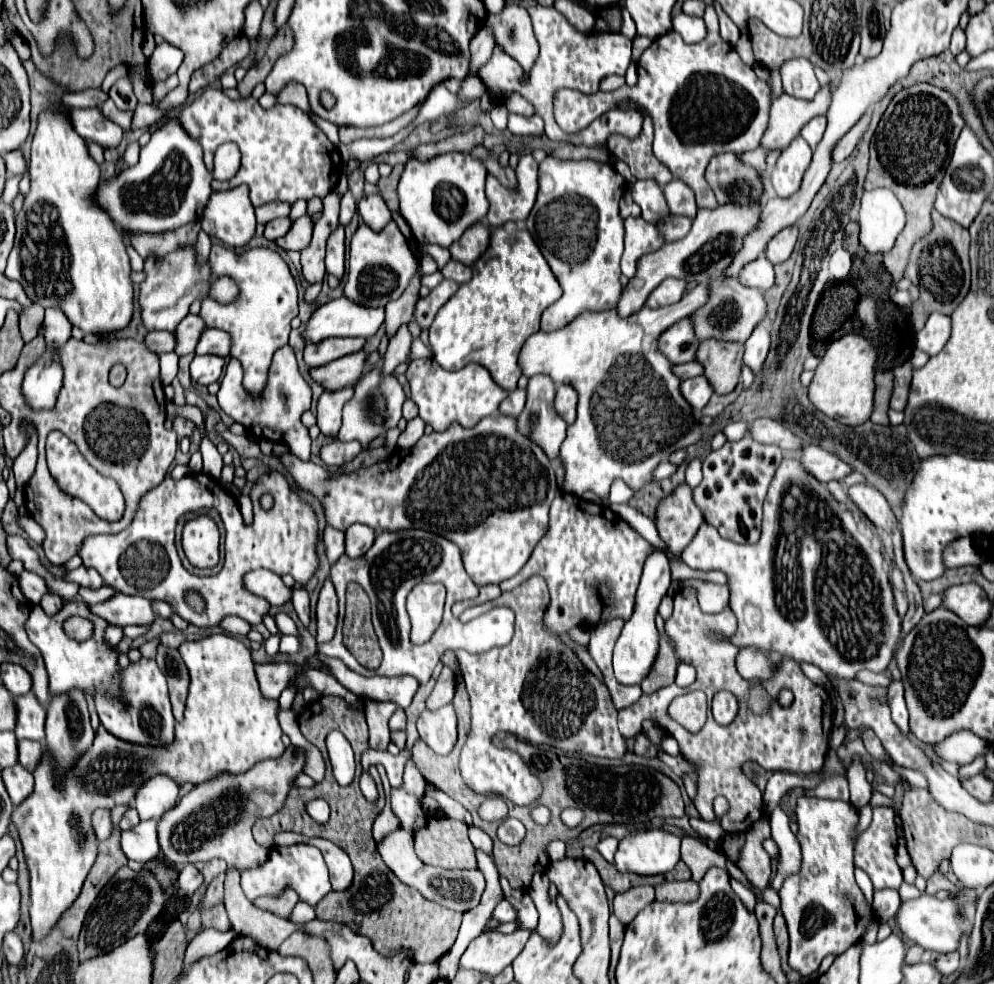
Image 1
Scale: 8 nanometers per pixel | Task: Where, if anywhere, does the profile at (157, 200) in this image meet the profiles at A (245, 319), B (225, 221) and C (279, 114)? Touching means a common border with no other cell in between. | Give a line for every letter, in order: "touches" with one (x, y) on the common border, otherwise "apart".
A: apart
B: touches (205, 206)
C: touches (196, 140)

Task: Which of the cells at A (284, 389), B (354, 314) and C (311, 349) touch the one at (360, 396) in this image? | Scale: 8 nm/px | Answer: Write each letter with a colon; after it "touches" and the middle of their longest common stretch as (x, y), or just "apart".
A: apart
B: apart
C: apart

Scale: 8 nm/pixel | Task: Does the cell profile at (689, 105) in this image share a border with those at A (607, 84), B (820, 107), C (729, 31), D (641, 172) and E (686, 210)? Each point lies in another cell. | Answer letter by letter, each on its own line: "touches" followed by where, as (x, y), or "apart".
A: touches (612, 90)
B: touches (766, 125)
C: touches (719, 27)
D: touches (660, 160)
E: touches (690, 188)

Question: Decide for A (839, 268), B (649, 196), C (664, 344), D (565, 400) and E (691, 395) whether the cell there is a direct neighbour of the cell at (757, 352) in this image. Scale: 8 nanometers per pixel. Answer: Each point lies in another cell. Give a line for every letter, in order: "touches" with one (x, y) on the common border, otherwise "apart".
A: apart
B: apart
C: apart
D: apart
E: apart

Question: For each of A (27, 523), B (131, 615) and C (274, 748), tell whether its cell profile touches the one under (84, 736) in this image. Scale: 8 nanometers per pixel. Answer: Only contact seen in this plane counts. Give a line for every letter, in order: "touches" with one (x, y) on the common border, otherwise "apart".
A: apart
B: apart
C: touches (81, 756)

